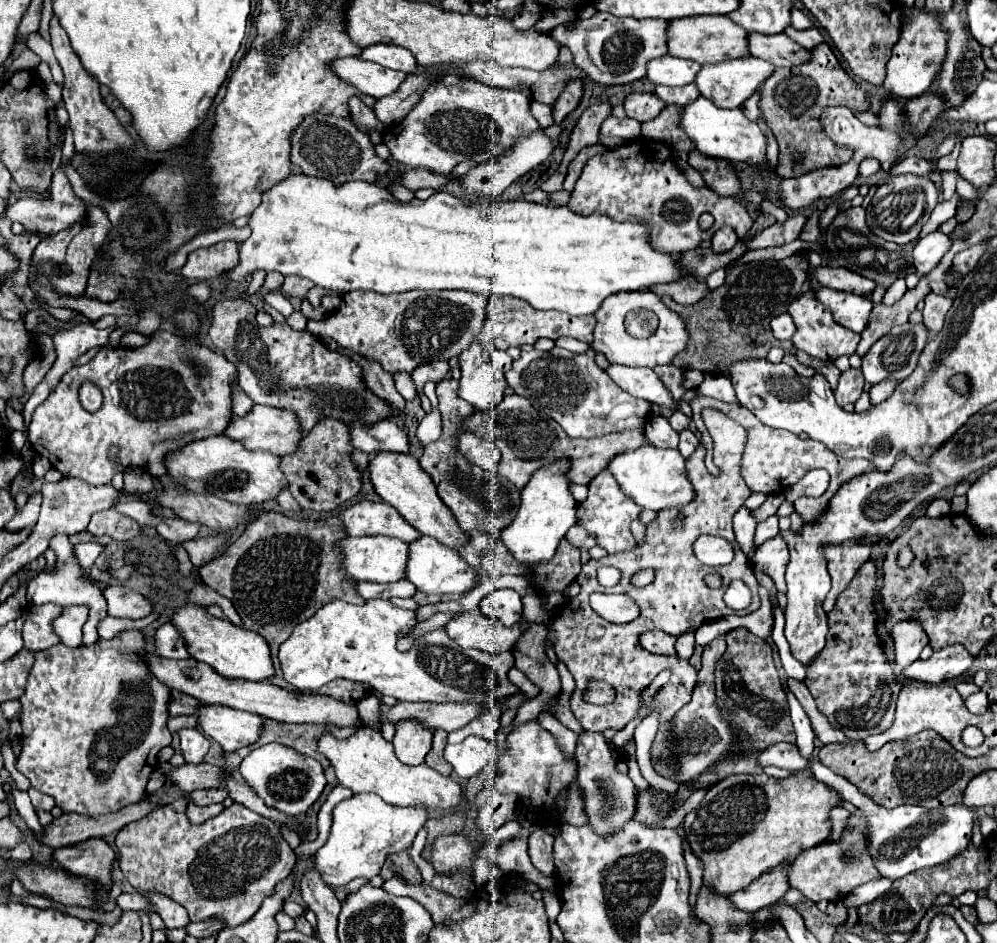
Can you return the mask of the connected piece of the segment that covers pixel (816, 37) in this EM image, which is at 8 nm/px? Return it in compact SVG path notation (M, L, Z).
M787 28L785 34L791 36L795 42L801 42L801 46L805 46L807 50L813 50L815 46L819 46L821 42L825 42L825 38L821 36L821 32L819 32L817 28L811 28L811 30L807 30L807 32L797 32L797 30Z

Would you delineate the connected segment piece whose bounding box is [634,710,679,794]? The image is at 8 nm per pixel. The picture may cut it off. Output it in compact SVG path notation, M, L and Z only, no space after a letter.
M659 711L645 718L637 725L634 731L636 744L636 757L643 778L649 782L649 786L657 790L665 790L665 794L677 794L679 784L675 784L669 778L659 776L651 765L650 748L659 729Z

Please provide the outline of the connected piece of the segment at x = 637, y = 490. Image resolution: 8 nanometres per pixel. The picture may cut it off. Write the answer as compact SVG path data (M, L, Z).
M643 446L625 454L619 454L609 462L607 468L619 482L619 486L629 494L641 508L665 510L665 508L683 508L689 504L695 494L689 478L685 476L685 460L677 450L661 450L655 446Z

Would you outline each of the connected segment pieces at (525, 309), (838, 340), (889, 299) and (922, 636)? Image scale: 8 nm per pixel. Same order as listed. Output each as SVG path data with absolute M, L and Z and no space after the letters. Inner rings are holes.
M491 294L489 296L489 306L487 306L487 318L485 318L485 338L491 340L497 348L507 350L509 346L523 346L523 344L535 344L537 338L551 338L557 340L561 336L571 336L581 342L591 344L593 342L593 326L595 326L595 316L571 316L565 312L541 312L533 310L527 302L519 298L505 298Z
M807 290L803 292L799 298L795 298L787 310L797 326L797 332L793 334L791 342L795 344L797 350L803 350L807 352L809 356L815 356L819 360L825 360L825 362L833 362L835 358L839 356L851 356L857 348L857 342L861 340L859 334L853 334L851 330L843 328L841 324L837 324L831 316L831 310L821 306L821 302L817 302L817 298L813 298L813 290Z
M897 278L897 280L893 282L893 286L885 292L885 296L883 296L883 304L887 304L887 306L895 304L897 300L901 300L901 296L903 296L905 292L907 292L905 280L903 280L903 278Z
M905 618L893 626L895 638L895 664L905 668L919 660L921 650L927 646L927 634L917 618Z

